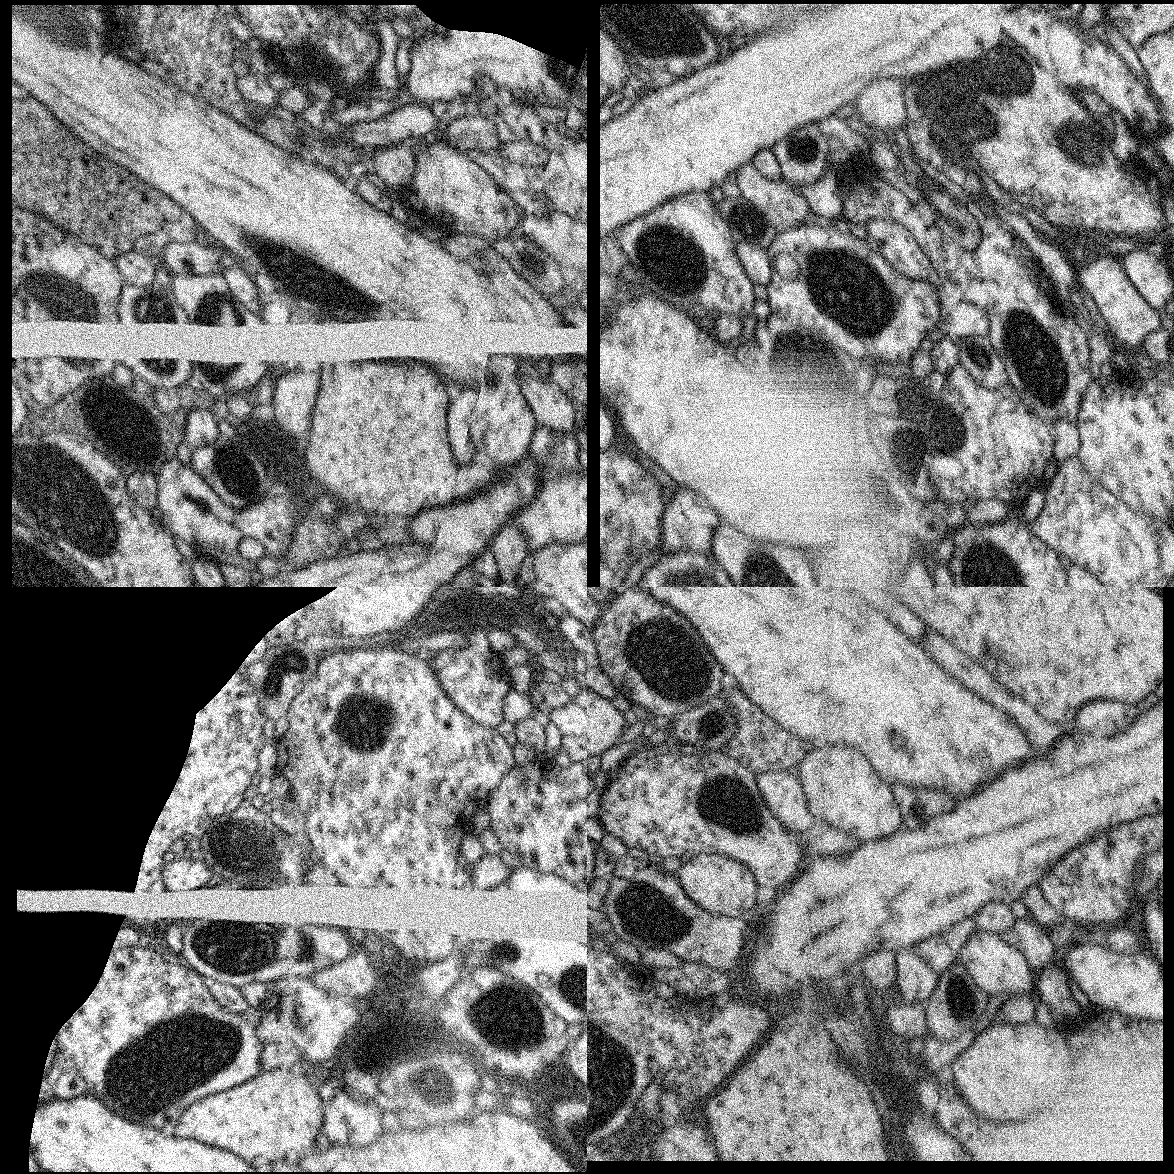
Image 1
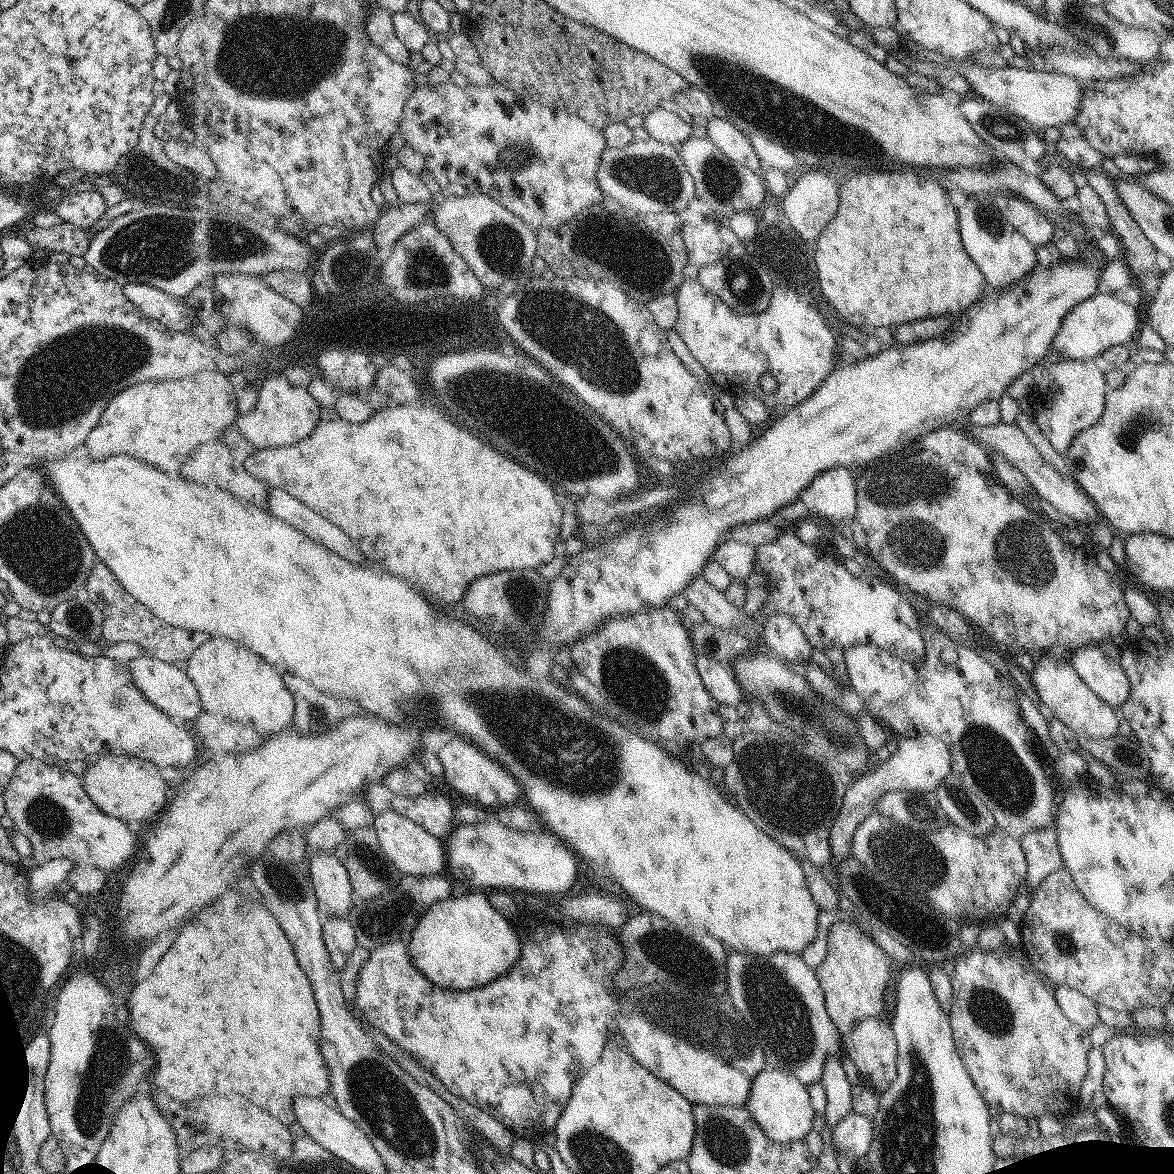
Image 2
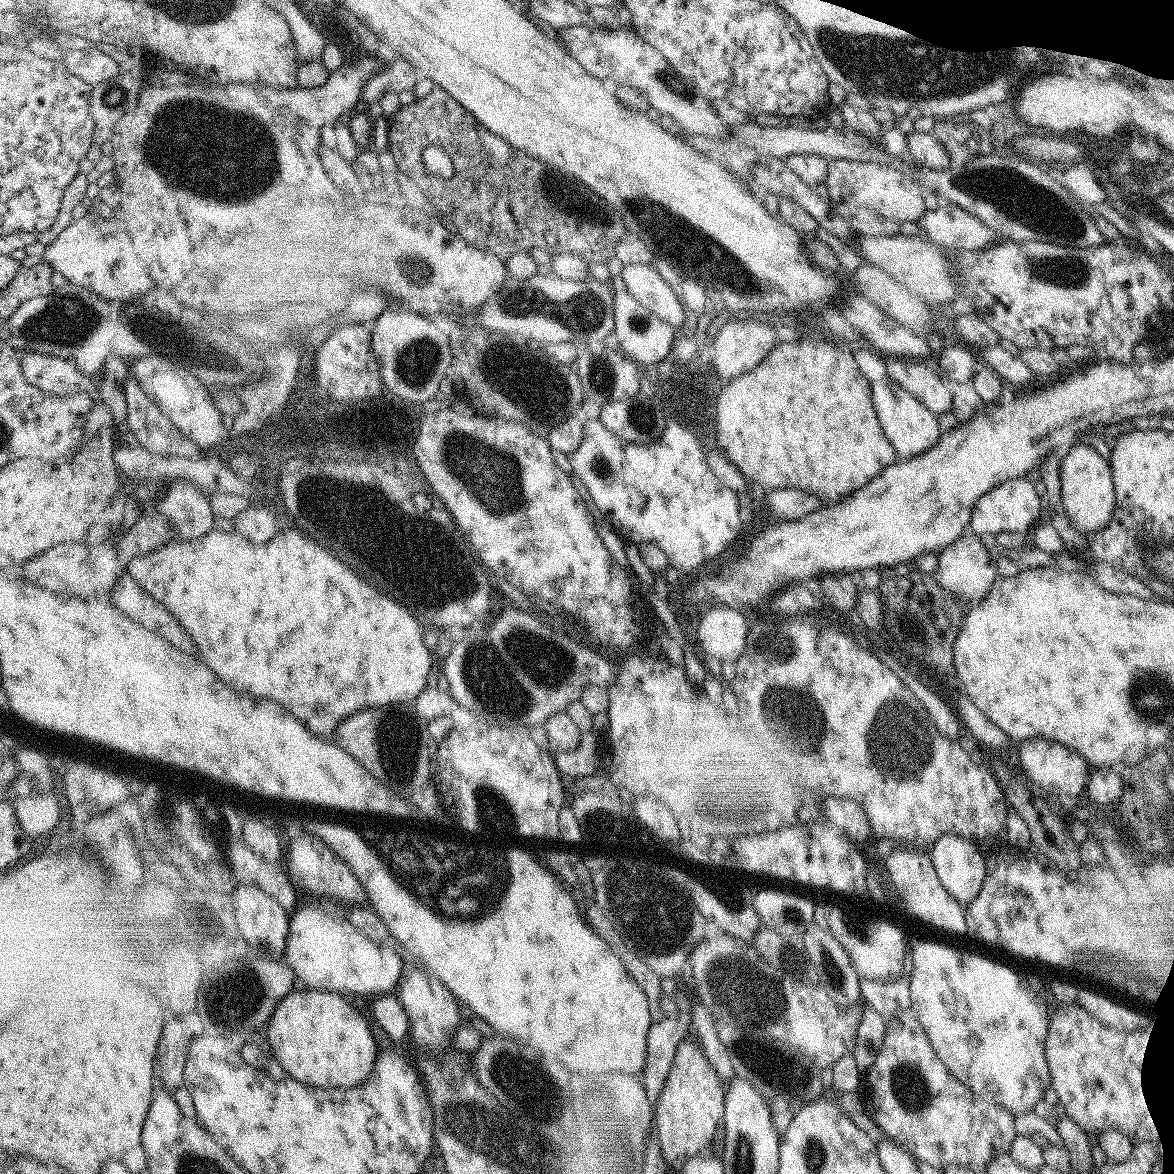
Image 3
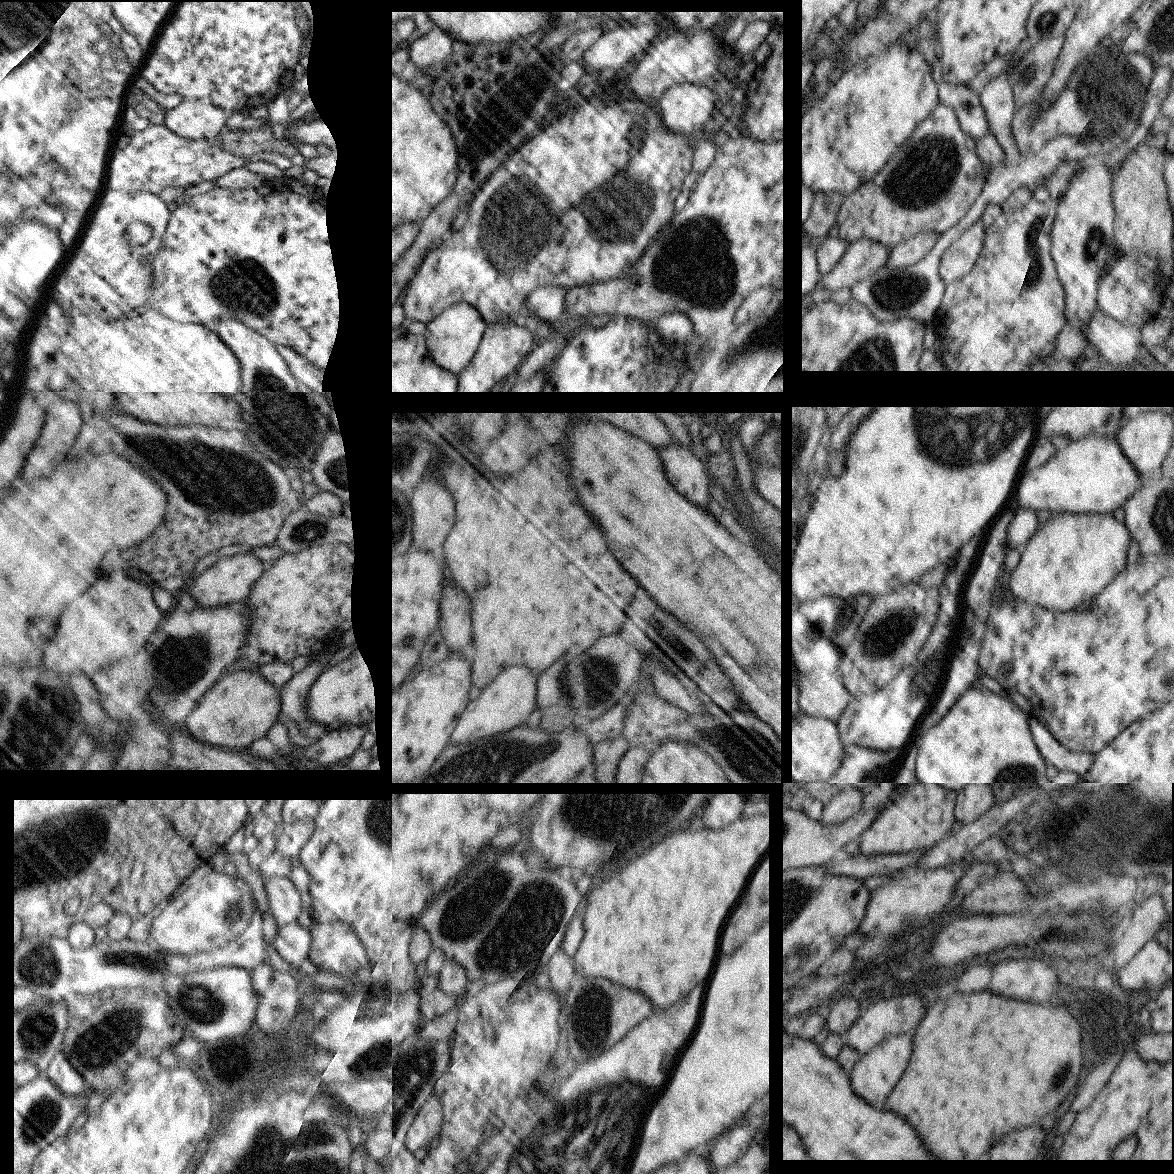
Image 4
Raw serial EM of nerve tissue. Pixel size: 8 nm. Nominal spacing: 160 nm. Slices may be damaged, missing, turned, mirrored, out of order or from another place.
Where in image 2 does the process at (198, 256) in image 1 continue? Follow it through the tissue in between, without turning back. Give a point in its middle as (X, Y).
(662, 125)

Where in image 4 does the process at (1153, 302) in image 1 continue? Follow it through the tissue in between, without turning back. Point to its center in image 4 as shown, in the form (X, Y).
(453, 339)

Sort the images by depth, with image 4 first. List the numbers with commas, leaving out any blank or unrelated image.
4, 3, 2, 1

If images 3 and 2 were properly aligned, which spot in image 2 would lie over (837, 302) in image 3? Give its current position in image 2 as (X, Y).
(920, 139)

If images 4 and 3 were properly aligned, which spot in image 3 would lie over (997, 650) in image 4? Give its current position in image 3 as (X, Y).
(411, 1139)

